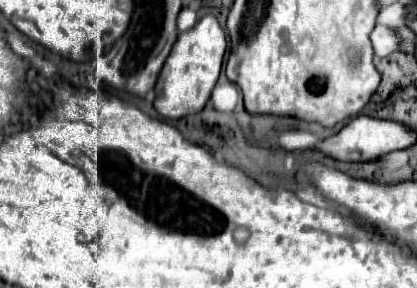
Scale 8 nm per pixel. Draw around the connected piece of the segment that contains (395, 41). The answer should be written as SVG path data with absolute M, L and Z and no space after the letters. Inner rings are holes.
M378 24L374 28L374 32L370 34L370 38L372 38L372 46L374 46L374 52L376 52L376 58L380 58L380 52L382 52L378 48L392 48L392 52L400 50L400 36L396 34L396 28Z

